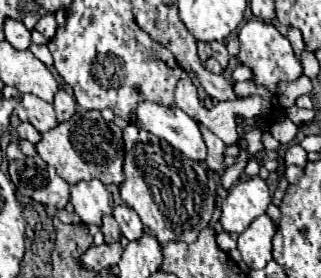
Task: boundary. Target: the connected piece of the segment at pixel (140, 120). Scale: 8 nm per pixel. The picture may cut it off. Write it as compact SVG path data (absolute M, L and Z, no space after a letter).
M140 103L136 109L134 125L158 135L160 139L166 139L192 161L206 161L208 157L208 147L202 139L198 123L182 109L168 109L156 103Z

